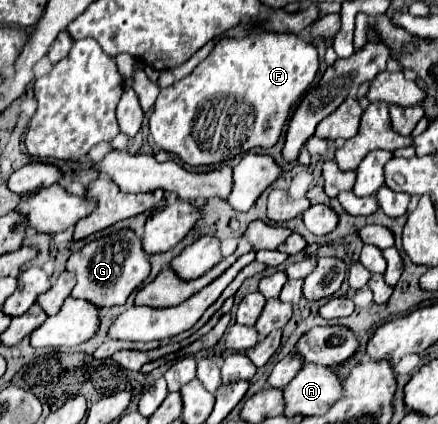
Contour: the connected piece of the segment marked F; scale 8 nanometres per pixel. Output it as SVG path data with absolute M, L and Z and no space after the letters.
M253 32L245 38L225 38L189 76L161 90L149 116L149 130L161 150L175 154L189 166L221 164L253 148L271 148L291 116L291 106L309 90L317 70L317 48L295 34Z

